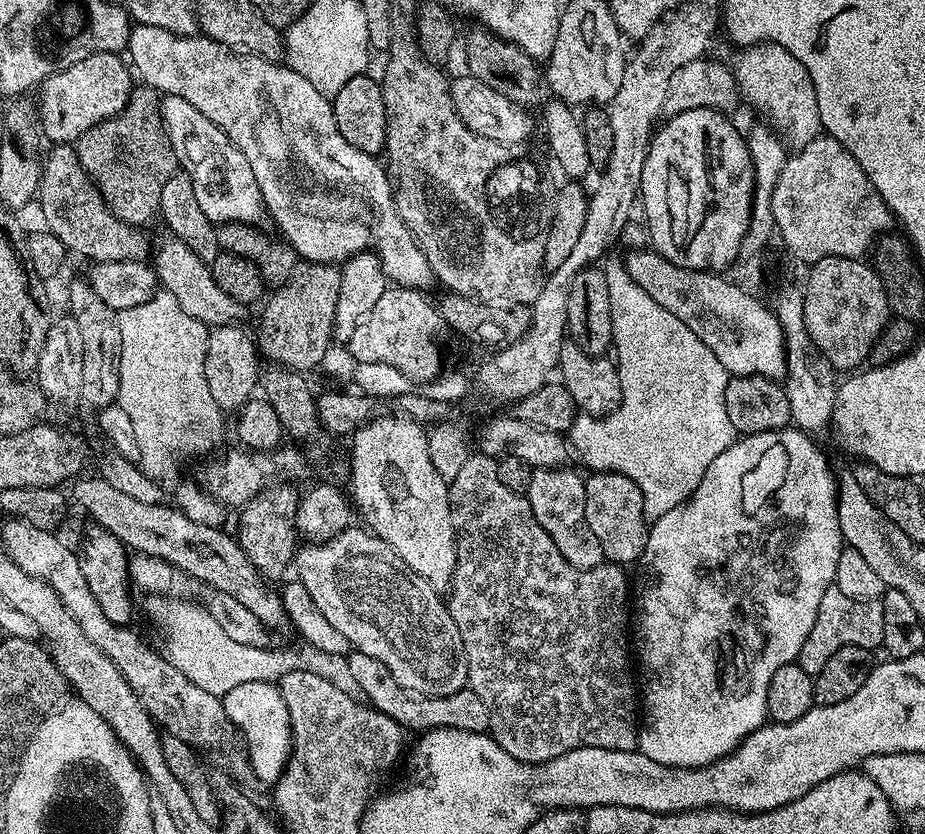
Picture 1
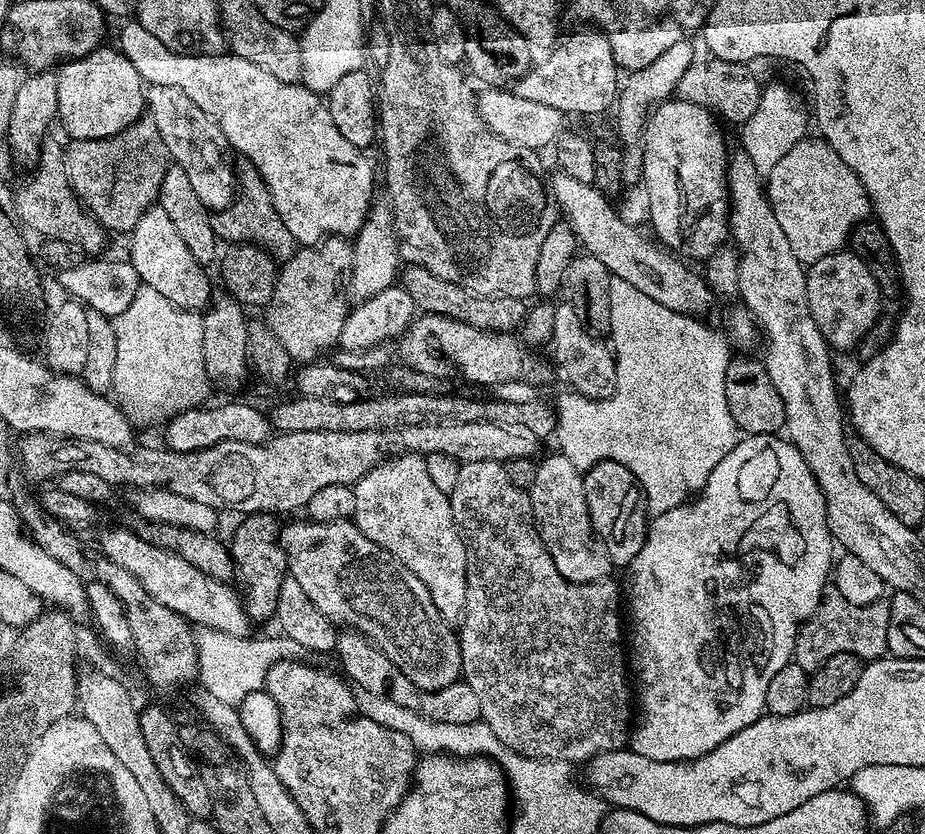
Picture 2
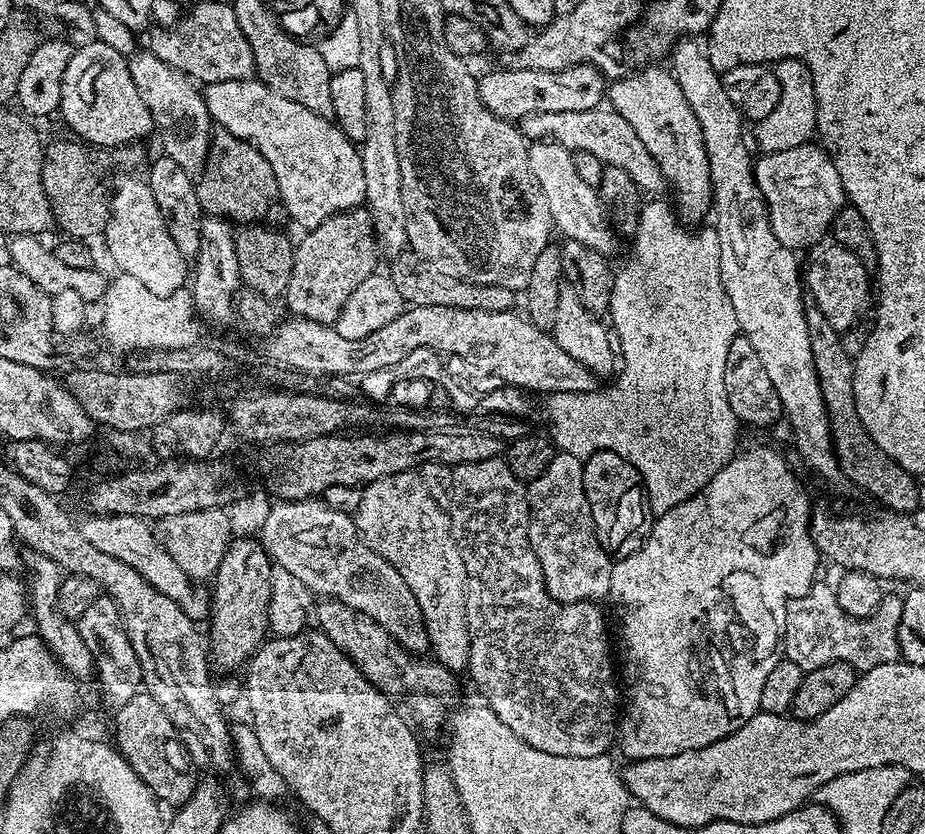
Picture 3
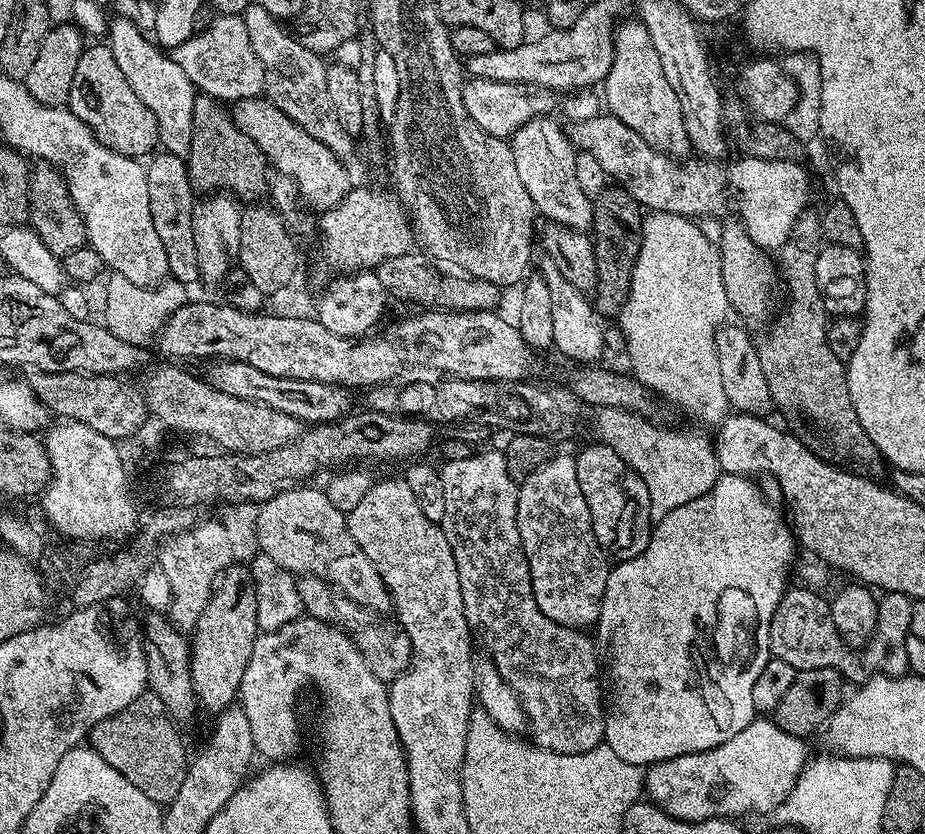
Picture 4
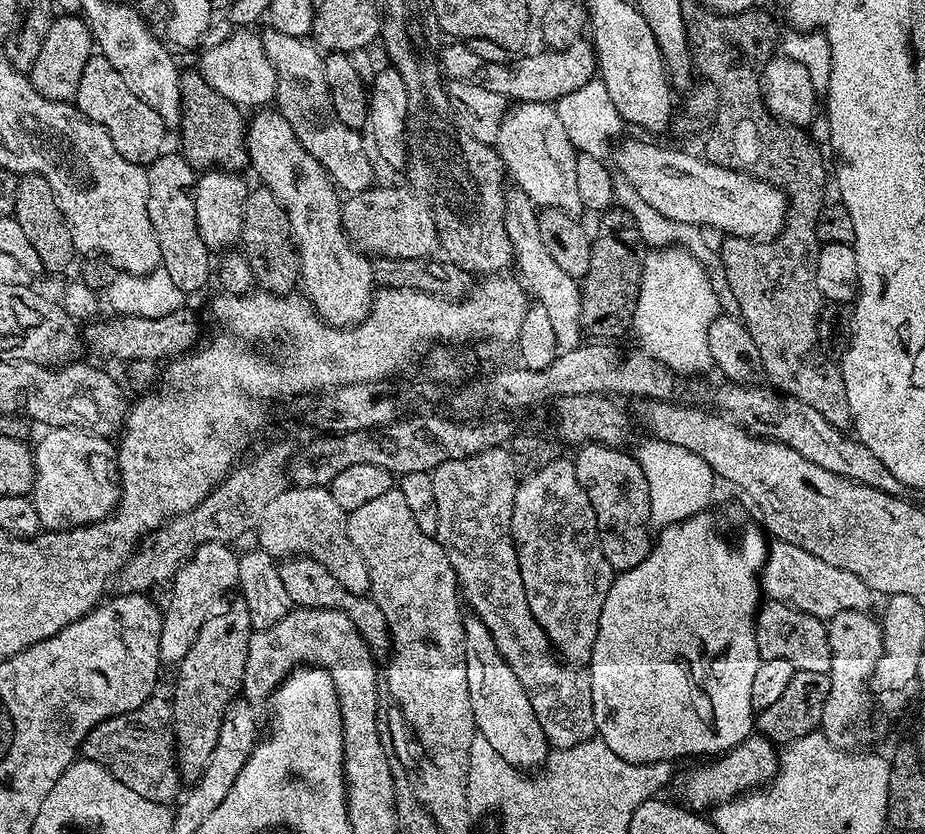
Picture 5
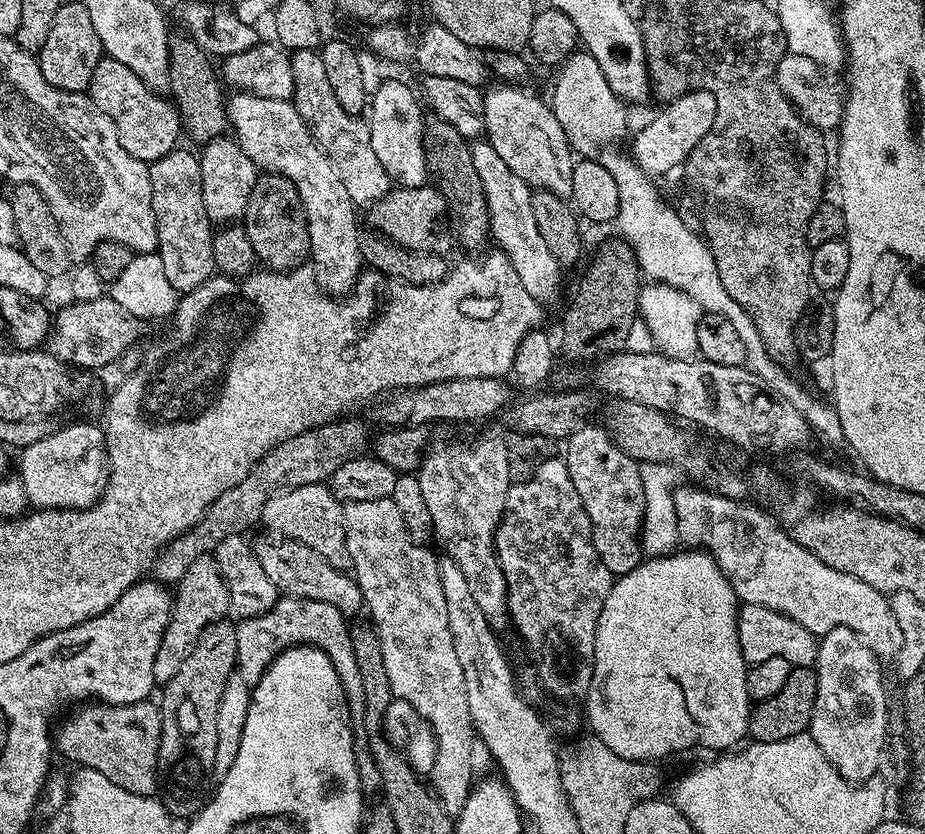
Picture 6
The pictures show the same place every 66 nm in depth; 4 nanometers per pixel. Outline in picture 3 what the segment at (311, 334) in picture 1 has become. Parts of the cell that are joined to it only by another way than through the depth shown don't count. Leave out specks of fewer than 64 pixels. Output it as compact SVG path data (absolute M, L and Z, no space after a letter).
M364 210L340 212L303 235L294 248L294 270L283 303L288 303L289 310L296 315L293 317L313 324L335 325L350 294L375 273L372 271L376 268L378 245L372 231L372 217Z

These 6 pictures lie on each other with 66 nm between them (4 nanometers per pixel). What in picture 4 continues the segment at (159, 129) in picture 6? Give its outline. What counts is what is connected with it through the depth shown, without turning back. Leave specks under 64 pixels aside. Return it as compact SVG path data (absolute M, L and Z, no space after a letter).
M96 42L85 47L82 58L78 60L78 71L74 74L74 86L70 88L67 108L90 126L90 130L107 148L113 148L118 154L133 158L144 158L157 151L160 144L158 134L158 118L134 94L130 82L126 82L126 74L118 70L118 62L114 62L114 54L107 43Z

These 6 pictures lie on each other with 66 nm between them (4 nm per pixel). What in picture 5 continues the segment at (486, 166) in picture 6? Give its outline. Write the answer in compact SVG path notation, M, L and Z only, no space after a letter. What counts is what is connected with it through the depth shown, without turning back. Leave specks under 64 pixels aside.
M512 190L507 193L504 206L504 225L506 234L512 243L512 254L514 257L514 268L522 281L523 287L529 293L532 292L535 299L546 306L546 314L550 314L550 323L554 329L554 338L561 349L578 348L582 344L582 325L580 315L580 286L577 277L566 274L558 262L546 250L542 243L542 234L538 234L538 208L532 203L532 199L519 190Z

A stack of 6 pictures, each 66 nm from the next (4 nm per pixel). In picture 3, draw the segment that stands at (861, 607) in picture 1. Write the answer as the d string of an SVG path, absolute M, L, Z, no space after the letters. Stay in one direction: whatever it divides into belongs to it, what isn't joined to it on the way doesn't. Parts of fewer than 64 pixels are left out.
M813 583L808 595L788 609L782 637L786 659L804 673L830 662L846 662L860 674L874 670L874 666L895 664L901 659L898 622L902 622L903 595L884 594L870 615L851 616L838 606L835 587L831 583L820 583Z

